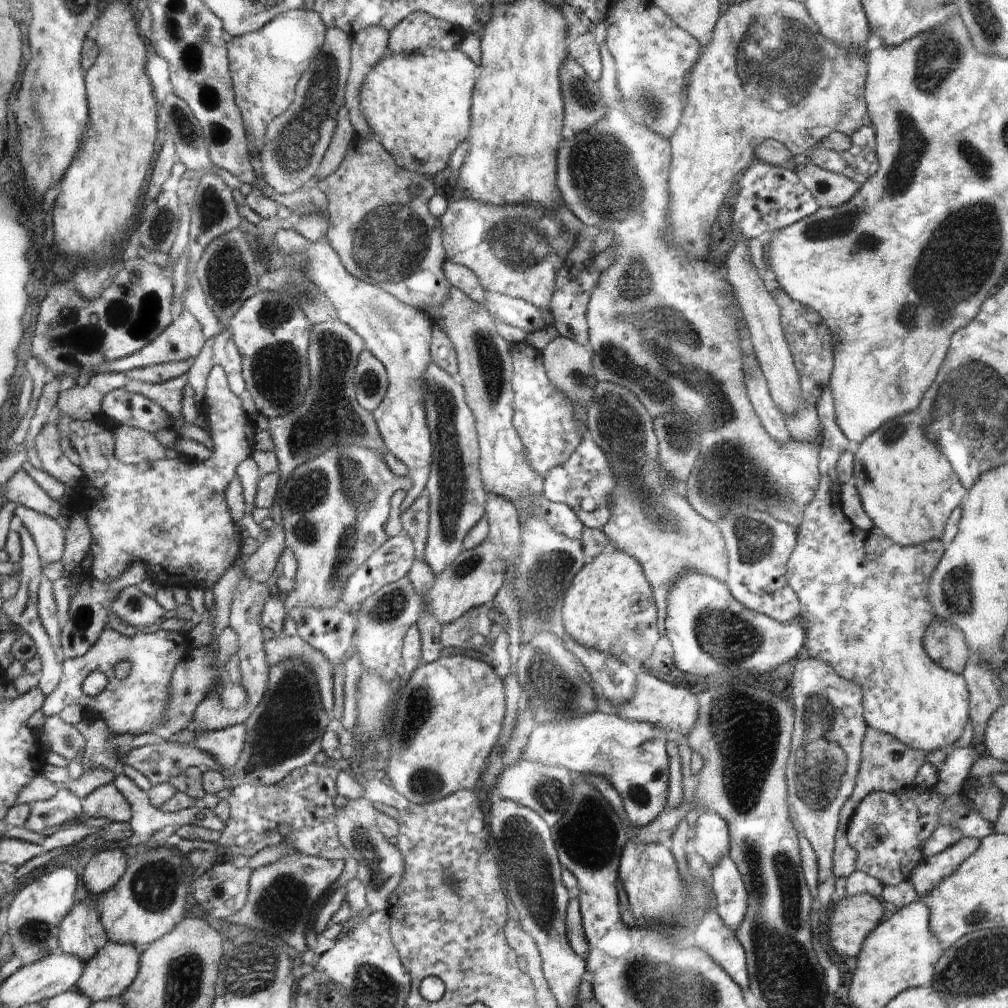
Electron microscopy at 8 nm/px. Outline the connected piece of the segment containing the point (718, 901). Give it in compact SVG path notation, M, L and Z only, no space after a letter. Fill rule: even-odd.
M729 852L716 859L711 875L709 888L715 899L715 911L732 930L736 930L746 914L748 895L739 867Z

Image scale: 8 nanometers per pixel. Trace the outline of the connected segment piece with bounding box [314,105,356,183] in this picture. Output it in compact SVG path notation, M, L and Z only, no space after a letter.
M345 105L338 109L335 116L336 130L314 176L315 183L336 172L344 160L350 141L356 135L349 118L349 110Z

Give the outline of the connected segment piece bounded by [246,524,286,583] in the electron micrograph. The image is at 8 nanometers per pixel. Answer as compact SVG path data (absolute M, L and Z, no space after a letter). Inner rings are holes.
M274 524L270 534L261 542L258 550L249 556L246 573L250 578L266 583L275 571L278 559L285 549L285 530L282 524Z

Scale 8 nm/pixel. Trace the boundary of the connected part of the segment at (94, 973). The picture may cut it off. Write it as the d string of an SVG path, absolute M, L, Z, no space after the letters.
M111 940L95 959L86 964L84 974L75 989L86 995L93 1004L124 996L125 992L136 982L140 969L143 967L142 952L143 950L136 945L115 943Z

